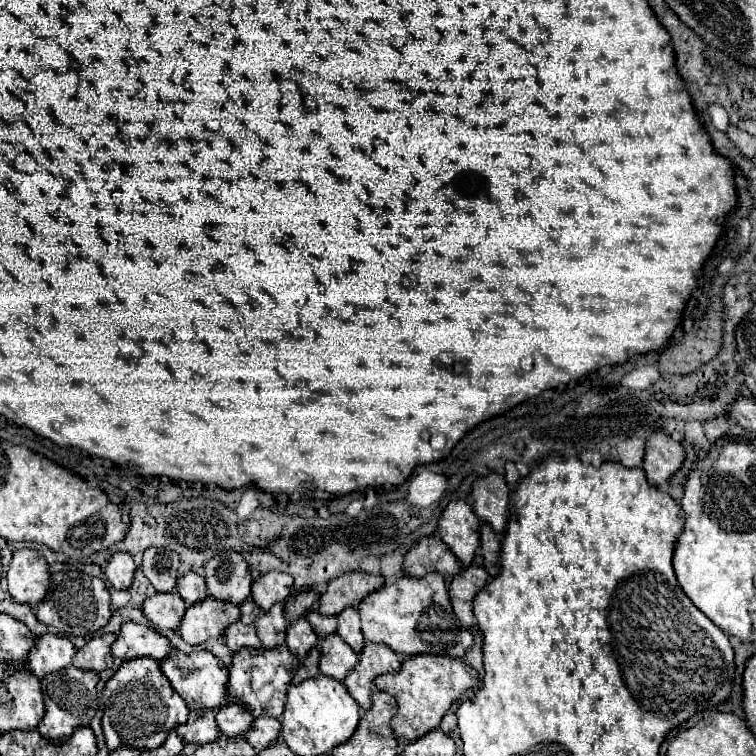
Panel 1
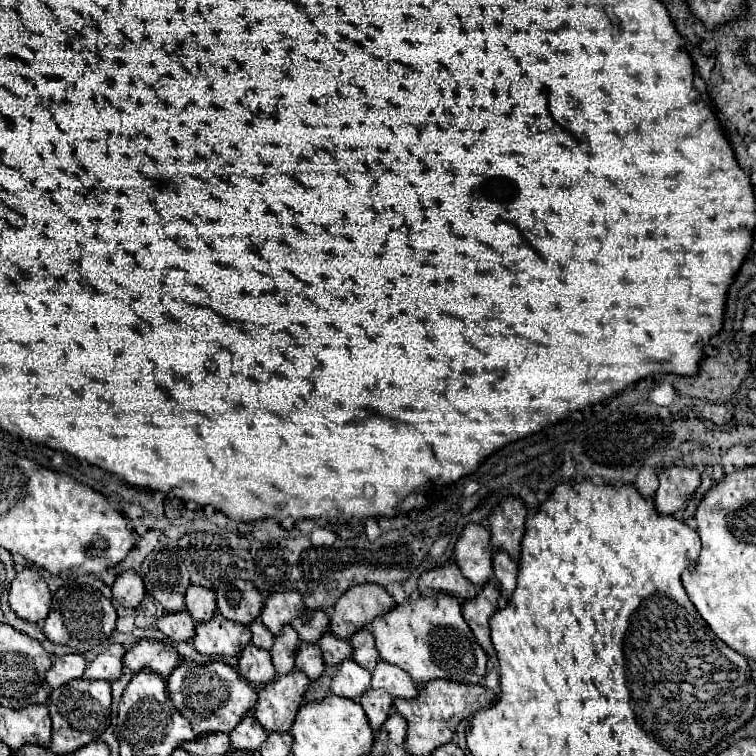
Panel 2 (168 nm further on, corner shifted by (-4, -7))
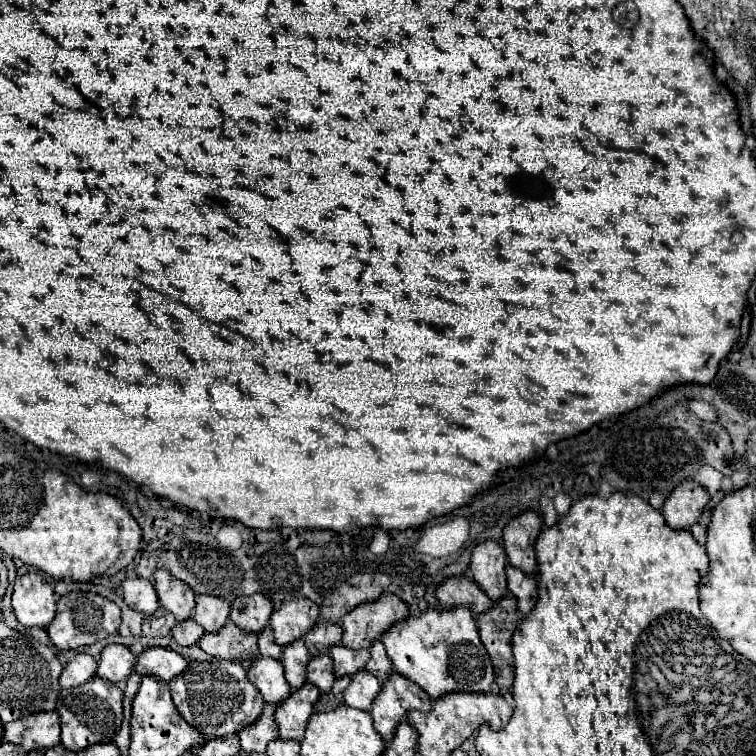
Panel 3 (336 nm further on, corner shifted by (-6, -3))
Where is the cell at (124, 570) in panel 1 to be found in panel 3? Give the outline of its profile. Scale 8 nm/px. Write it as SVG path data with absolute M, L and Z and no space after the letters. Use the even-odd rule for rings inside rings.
M140 576L126 578L122 582L122 590L124 590L126 606L130 606L136 612L152 614L160 606L156 590L154 590L152 582L146 580L146 578L140 578Z

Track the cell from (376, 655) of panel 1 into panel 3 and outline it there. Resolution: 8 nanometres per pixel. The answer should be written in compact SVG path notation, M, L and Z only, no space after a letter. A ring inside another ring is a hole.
M392 672L390 678L382 684L382 692L376 696L372 704L372 720L374 728L380 732L384 740L392 740L396 726L402 722L408 710L428 712L432 708L432 698L420 690L414 682L404 678L402 674Z

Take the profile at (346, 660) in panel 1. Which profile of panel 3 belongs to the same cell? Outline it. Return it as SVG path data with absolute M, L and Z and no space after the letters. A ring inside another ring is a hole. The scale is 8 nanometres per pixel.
M358 670L350 676L350 686L344 690L344 704L360 710L370 710L376 694L380 692L380 682L368 670Z

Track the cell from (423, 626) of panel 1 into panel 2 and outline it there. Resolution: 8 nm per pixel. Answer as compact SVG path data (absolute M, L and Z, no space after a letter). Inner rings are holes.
M438 594L438 598L410 596L406 604L396 606L390 614L372 622L372 636L380 658L406 670L416 684L426 684L438 678L480 684L486 674L488 656L462 618L458 598L446 598L446 594Z

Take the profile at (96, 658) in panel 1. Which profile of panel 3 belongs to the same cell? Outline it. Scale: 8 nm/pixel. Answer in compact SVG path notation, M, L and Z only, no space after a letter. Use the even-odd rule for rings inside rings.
M108 644L98 660L96 674L110 682L124 682L132 674L134 666L134 654L124 644Z

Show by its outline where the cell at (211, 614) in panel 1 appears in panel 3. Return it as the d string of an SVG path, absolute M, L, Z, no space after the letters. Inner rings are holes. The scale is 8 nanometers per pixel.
M226 622L224 628L220 628L216 634L204 634L198 642L198 646L210 654L224 660L252 660L256 658L258 646L256 646L258 634L248 634L240 630L234 622Z

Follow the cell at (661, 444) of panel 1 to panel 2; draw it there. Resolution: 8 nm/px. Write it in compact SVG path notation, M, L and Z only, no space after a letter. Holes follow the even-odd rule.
M668 468L660 476L660 488L654 496L656 510L662 516L682 512L690 498L694 496L696 488L700 486L700 474L694 468Z

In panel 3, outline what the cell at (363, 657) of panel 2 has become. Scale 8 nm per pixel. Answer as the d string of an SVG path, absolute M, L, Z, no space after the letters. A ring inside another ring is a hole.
M374 642L374 644L372 644L370 660L366 662L366 670L368 670L370 674L374 674L380 682L384 682L384 680L390 676L390 672L392 672L392 662L390 662L390 658L388 658L382 642Z

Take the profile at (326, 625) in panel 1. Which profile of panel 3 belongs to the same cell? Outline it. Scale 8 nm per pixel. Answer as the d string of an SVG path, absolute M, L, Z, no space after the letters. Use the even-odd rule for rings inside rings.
M342 644L340 646L332 646L330 650L330 658L334 660L334 674L336 676L352 676L354 672L362 670L366 660L368 660L368 650L348 650Z

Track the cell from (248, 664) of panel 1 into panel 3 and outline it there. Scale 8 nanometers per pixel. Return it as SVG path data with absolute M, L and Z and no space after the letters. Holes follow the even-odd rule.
M304 682L298 690L292 690L292 694L276 706L274 718L280 730L280 738L302 740L306 722L314 712L314 702L318 694L320 690L316 686L312 686L310 682Z

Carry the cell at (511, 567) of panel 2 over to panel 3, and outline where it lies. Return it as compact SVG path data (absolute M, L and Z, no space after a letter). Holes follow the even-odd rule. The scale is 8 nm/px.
M508 564L506 580L508 580L508 590L516 596L518 612L526 614L536 602L536 586L538 586L536 576L528 576L522 570L518 570L512 564Z

